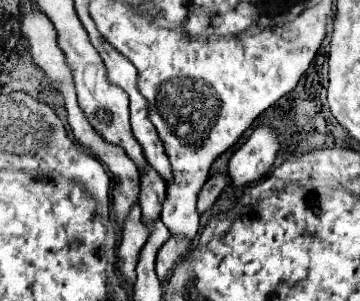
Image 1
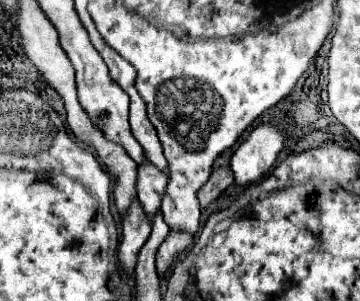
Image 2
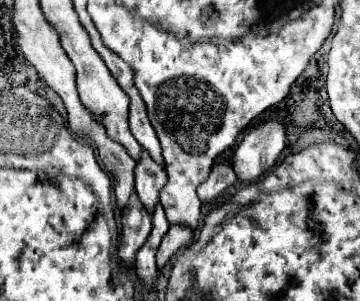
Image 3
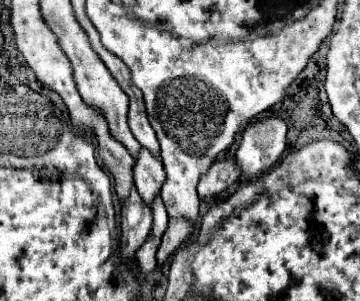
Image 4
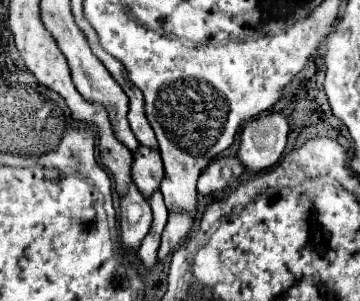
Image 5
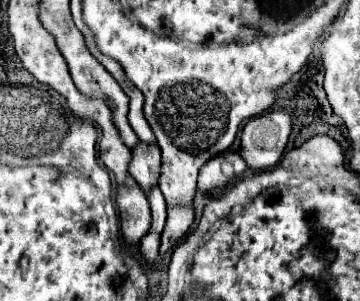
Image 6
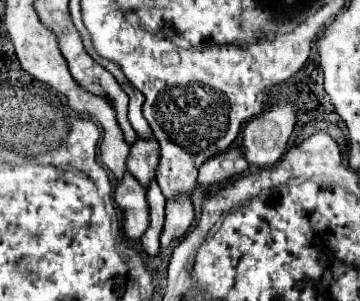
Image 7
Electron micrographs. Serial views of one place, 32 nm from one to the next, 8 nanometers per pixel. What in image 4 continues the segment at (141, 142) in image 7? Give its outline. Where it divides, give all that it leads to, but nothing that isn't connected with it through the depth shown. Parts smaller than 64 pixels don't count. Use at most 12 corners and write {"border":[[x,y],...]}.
{"border":[[140,148],[134,186],[152,204],[166,172],[162,160]]}

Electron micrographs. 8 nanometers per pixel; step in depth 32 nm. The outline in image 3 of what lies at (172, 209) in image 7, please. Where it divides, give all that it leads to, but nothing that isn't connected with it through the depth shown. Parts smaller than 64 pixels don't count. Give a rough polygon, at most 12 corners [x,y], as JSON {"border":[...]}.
{"border":[[170,224],[156,264],[162,270],[176,250],[192,242],[194,232],[184,224]]}

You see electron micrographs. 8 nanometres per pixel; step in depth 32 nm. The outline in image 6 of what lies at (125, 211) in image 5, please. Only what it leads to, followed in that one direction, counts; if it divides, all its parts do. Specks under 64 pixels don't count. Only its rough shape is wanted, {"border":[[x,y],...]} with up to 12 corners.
{"border":[[128,176],[118,188],[122,236],[138,244],[150,228],[144,190]]}

